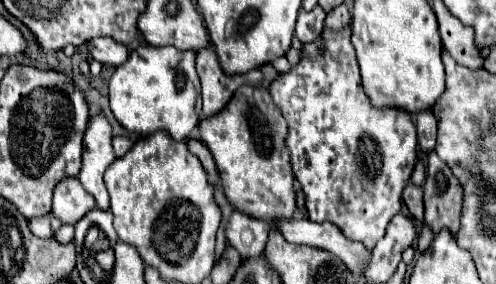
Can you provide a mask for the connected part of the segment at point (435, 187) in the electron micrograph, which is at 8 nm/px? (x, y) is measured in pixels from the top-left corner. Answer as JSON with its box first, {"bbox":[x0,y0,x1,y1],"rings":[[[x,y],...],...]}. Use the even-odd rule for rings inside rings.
{"bbox":[422,150,464,234],"rings":[[[434,150],[428,154],[426,184],[422,186],[422,190],[426,208],[424,224],[434,232],[448,228],[452,234],[456,234],[460,226],[464,190],[460,188],[460,182],[456,180],[448,164],[444,164]]]}

